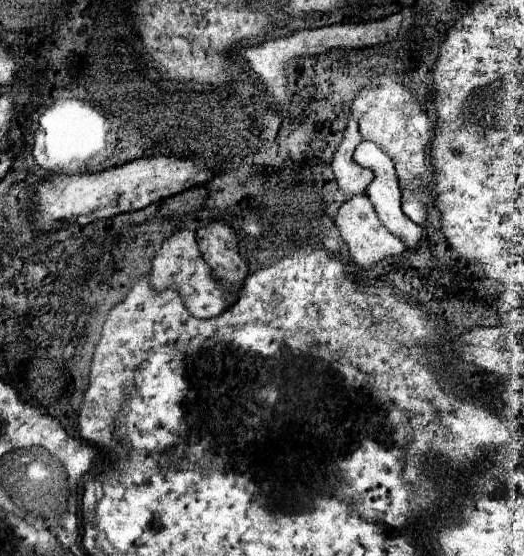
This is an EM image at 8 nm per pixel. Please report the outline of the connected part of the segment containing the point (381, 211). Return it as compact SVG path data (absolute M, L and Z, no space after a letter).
M362 141L362 143L356 147L356 151L354 151L354 161L356 161L360 167L366 167L366 169L370 169L370 171L374 173L372 183L366 187L366 195L368 195L368 199L372 201L372 205L374 205L374 209L376 209L376 213L378 213L382 225L384 225L390 233L394 233L394 235L398 235L400 239L404 239L404 243L406 243L408 249L416 247L416 243L420 241L420 235L422 235L422 227L418 227L418 225L412 223L410 219L406 219L406 215L404 215L402 209L400 209L398 175L396 175L396 171L394 171L392 159L390 159L384 151L380 151L380 147L376 147L374 143Z

